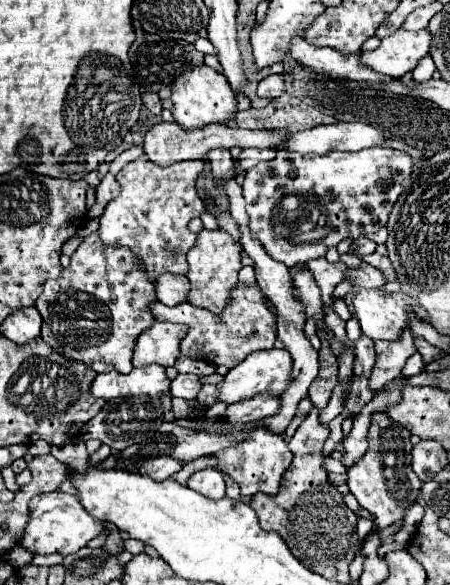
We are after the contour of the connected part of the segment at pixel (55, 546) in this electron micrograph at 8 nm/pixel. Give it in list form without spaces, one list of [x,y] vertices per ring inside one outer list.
[[[60,490],[56,492],[44,492],[30,500],[30,520],[26,524],[26,534],[20,542],[26,550],[32,554],[74,554],[80,548],[84,548],[92,538],[100,536],[104,532],[106,522],[98,520],[90,514],[86,514],[86,508],[78,502],[74,494],[64,494]]]

